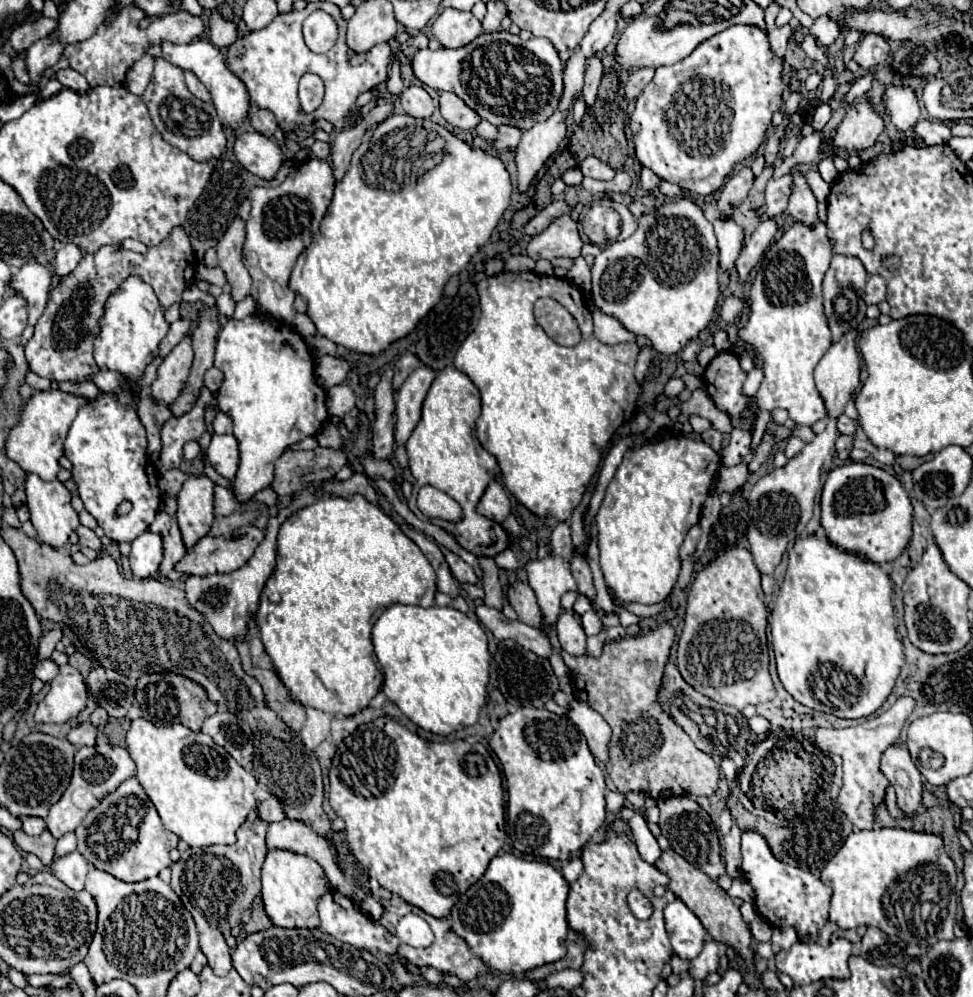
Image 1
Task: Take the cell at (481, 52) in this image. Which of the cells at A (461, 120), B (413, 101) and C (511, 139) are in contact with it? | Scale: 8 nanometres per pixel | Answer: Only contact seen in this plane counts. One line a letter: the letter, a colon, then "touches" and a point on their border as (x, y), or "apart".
A: touches (464, 102)
B: touches (423, 85)
C: touches (513, 125)

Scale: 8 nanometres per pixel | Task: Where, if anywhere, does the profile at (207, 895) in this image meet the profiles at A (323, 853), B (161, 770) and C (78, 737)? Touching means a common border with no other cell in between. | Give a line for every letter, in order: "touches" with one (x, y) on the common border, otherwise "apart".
A: touches (265, 837)
B: touches (225, 844)
C: apart

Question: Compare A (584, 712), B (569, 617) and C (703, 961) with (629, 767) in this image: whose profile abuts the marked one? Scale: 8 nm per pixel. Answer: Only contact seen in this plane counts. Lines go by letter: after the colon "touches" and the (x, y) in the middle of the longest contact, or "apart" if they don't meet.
A: touches (606, 722)
B: touches (572, 654)
C: apart

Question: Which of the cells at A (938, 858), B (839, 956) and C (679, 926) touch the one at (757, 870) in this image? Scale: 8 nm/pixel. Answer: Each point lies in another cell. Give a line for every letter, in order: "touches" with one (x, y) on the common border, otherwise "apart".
A: touches (831, 894)
B: touches (807, 942)
C: apart

